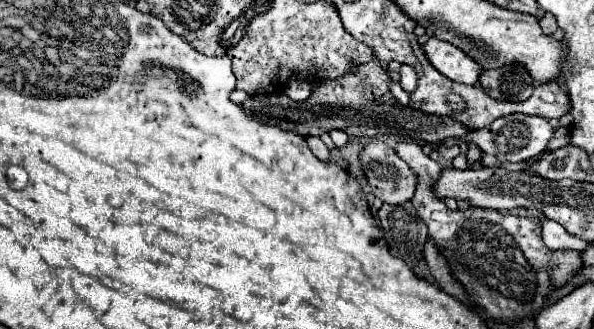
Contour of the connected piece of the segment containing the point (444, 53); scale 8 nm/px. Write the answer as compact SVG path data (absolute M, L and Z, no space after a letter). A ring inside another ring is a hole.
M432 37L422 47L422 51L432 63L432 67L438 69L444 77L456 83L464 83L464 85L478 83L478 75L480 75L478 63L470 61L470 57L466 57L466 53L462 53L458 47Z

